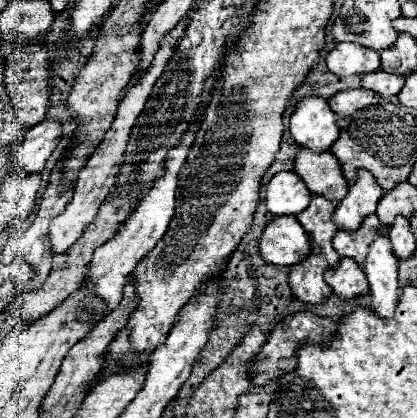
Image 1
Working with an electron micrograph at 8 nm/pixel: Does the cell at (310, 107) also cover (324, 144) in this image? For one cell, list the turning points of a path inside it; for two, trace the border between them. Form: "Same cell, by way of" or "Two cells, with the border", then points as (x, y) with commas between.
Same cell, by way of (314, 131), (325, 138)

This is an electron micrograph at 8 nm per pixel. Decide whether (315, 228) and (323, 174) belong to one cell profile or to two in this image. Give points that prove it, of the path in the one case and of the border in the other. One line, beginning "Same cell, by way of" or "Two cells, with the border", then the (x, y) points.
Two cells, with the border (313, 195), (321, 194), (322, 196), (325, 196), (327, 199), (337, 201)

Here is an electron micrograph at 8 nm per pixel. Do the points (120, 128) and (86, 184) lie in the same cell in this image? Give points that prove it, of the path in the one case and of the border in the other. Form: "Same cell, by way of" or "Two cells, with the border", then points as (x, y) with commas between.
Same cell, by way of (96, 174)

